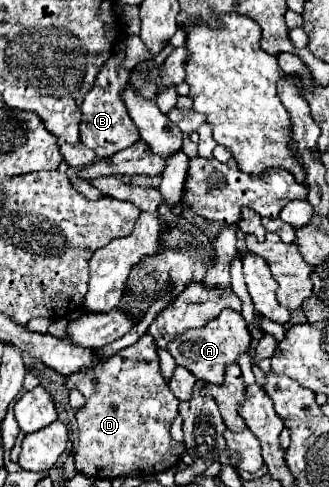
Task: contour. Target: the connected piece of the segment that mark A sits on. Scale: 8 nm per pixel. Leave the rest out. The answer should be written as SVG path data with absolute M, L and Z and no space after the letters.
M224 309L218 317L208 321L200 329L188 329L178 339L170 341L168 353L174 357L176 365L186 367L196 379L204 383L220 385L224 381L224 371L228 363L236 363L240 353L248 351L250 347L250 333L246 329L246 321L234 309Z

